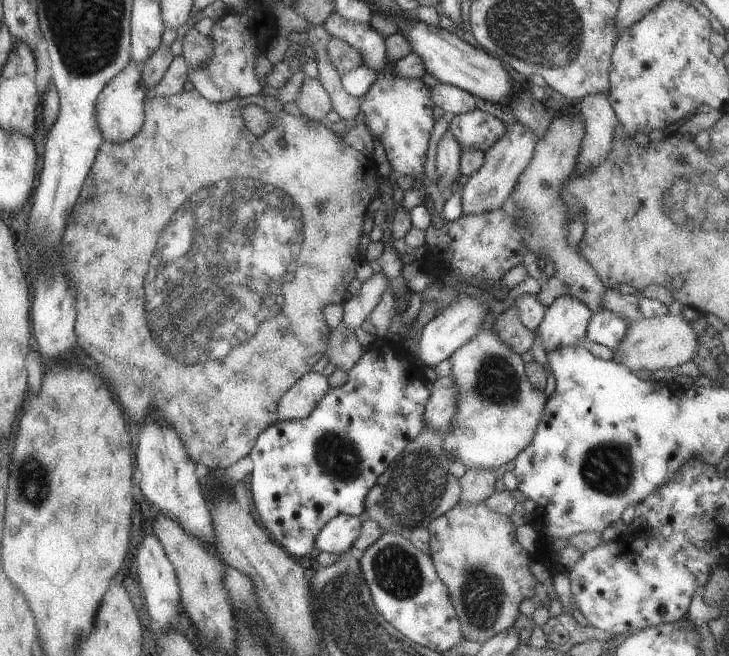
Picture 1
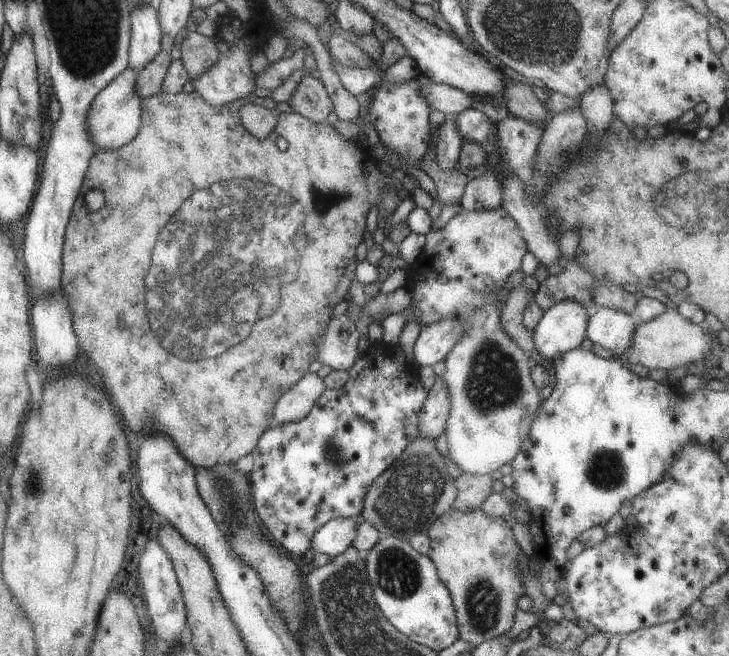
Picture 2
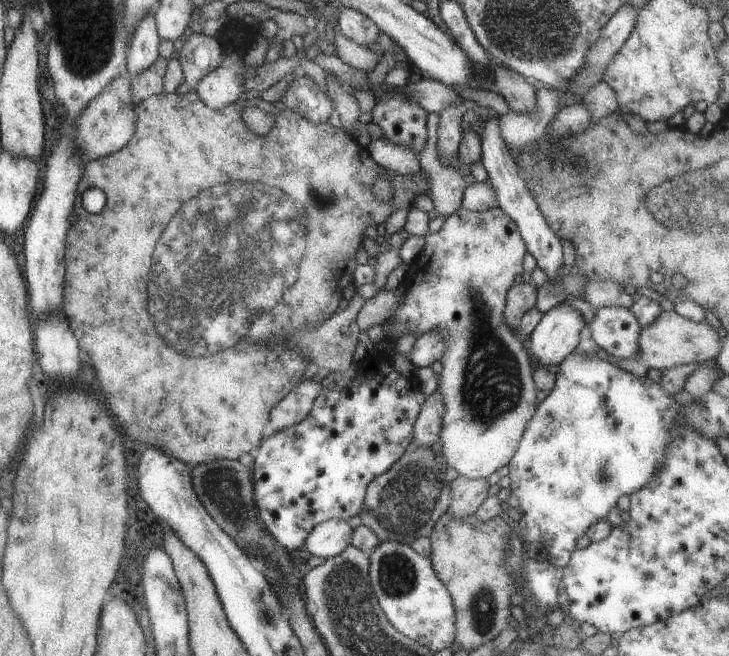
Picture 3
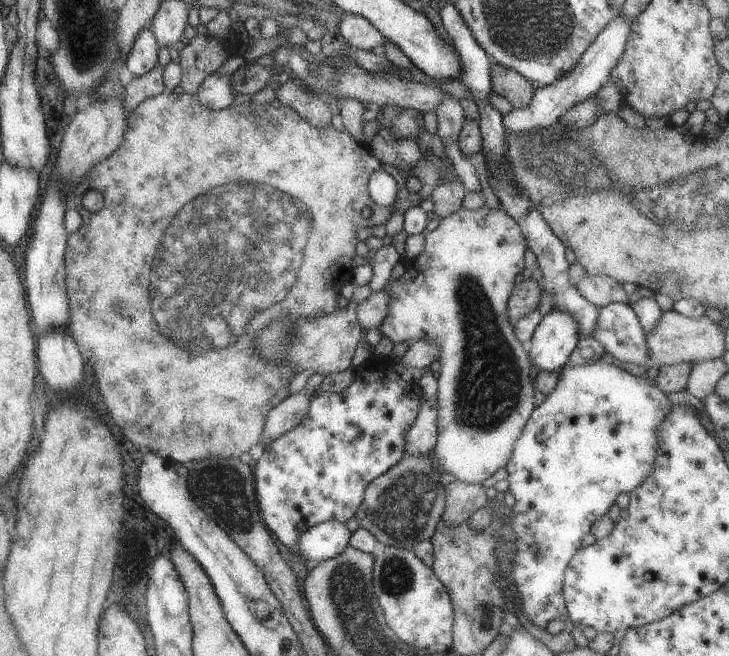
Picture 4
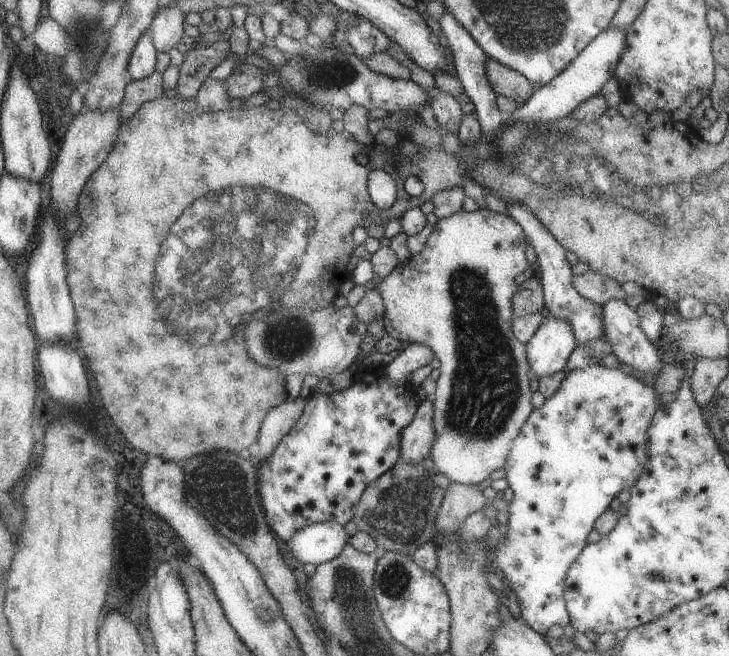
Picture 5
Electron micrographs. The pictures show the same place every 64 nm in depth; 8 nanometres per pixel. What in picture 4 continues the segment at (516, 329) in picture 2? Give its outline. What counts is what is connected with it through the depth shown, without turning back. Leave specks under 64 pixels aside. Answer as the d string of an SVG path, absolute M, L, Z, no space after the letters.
M532 277L514 286L508 302L509 319L515 324L520 318L535 312L541 304L543 291Z

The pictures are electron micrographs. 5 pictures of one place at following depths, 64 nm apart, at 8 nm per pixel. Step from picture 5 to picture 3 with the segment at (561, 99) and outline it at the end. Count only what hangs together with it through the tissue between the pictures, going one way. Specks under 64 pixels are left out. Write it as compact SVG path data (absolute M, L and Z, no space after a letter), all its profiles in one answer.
M628 4L622 6L619 12L604 26L601 31L598 41L588 50L585 55L585 64L581 67L575 77L569 82L569 90L556 90L554 87L544 86L541 90L535 92L536 107L533 112L515 112L510 110L505 116L501 116L500 129L504 141L507 142L511 149L512 156L519 155L520 151L527 148L528 145L539 139L539 136L544 134L554 116L561 110L559 103L563 98L563 94L577 95L583 98L584 94L592 88L592 86L603 81L603 74L608 64L613 60L613 57L622 49L622 46L628 40L635 26L637 15L640 9L631 8Z

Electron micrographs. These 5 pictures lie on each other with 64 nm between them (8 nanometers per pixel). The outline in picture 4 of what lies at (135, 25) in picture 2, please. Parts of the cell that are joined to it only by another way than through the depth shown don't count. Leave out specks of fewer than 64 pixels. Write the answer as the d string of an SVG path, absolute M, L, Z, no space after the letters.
M150 25L137 37L127 57L128 70L134 77L140 77L157 66L159 47Z

